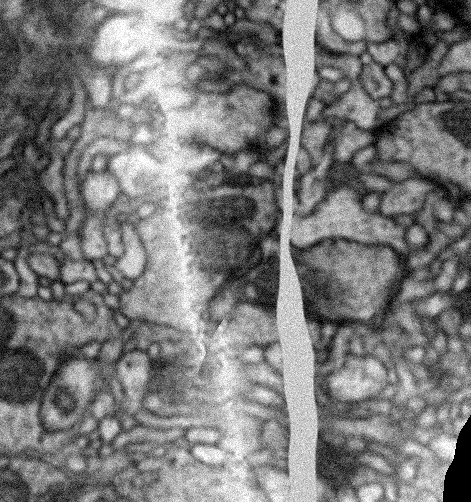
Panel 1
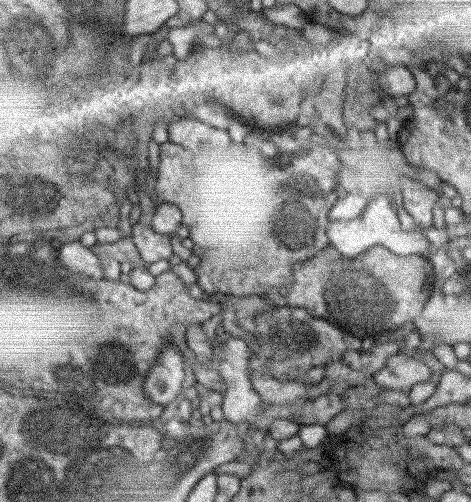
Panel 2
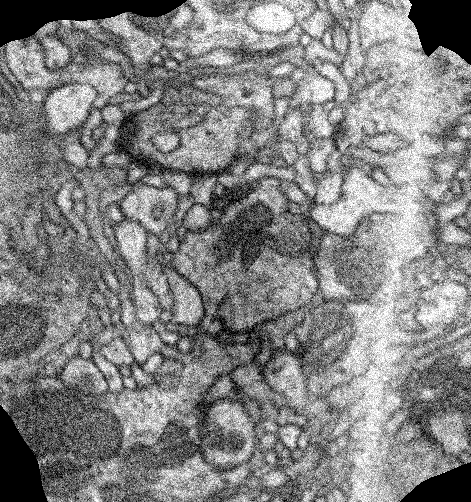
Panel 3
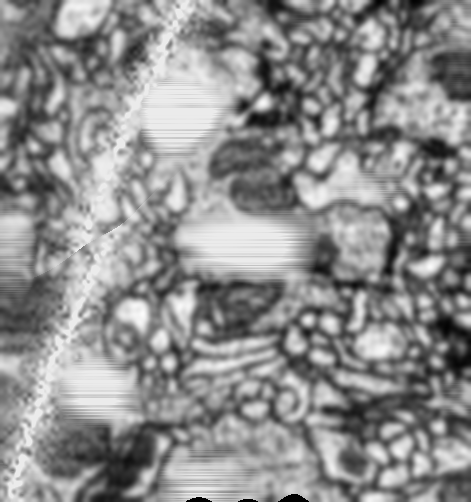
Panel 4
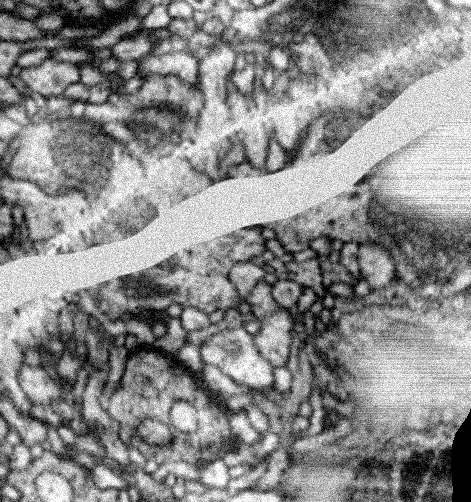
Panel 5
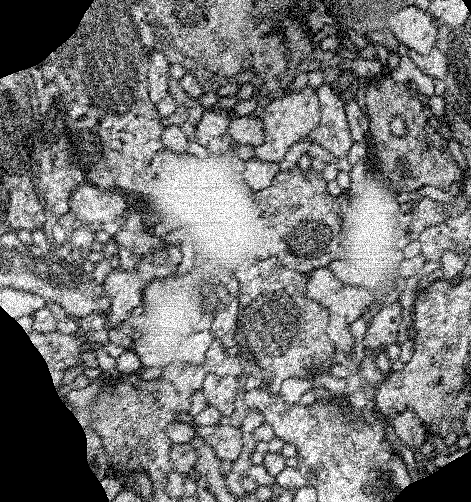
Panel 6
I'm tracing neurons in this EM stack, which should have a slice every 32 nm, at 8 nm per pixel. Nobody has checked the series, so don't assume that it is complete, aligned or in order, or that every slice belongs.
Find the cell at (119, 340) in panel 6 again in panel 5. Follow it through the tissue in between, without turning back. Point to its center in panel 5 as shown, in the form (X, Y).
(185, 27)

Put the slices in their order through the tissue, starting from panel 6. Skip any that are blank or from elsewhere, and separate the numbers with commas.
6, 2, 5, 3, 1, 4

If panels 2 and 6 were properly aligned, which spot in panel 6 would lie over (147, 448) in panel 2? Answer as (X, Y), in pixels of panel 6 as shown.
(24, 221)

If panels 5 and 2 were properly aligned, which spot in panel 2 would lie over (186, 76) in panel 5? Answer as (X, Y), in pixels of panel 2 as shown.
(268, 385)

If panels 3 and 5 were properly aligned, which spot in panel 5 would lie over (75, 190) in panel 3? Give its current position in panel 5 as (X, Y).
(301, 427)

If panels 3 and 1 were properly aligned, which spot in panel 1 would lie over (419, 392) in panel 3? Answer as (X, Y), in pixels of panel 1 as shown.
(270, 444)

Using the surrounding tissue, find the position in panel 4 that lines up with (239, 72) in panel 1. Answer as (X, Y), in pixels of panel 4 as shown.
(229, 30)

